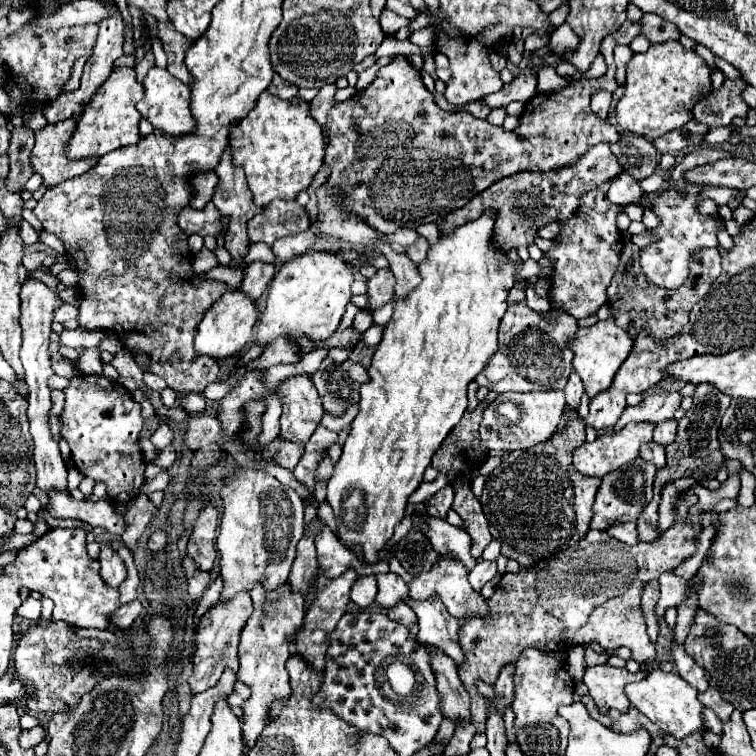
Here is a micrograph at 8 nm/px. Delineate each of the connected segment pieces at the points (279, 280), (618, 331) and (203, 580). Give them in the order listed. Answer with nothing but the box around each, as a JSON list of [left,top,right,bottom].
[[256,250,352,350],[568,318,632,398],[184,556,210,604]]

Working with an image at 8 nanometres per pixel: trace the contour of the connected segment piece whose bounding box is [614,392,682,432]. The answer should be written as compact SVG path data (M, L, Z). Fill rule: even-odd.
M660 392L660 394L646 394L644 400L636 406L626 406L620 420L614 426L614 432L622 430L628 422L650 422L658 424L670 420L674 412L680 408L682 396L678 392Z

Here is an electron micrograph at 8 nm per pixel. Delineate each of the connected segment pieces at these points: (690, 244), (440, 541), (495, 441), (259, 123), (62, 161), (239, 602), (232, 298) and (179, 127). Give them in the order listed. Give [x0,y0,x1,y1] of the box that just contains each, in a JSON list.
[[640,148,730,290],[416,510,476,570],[480,392,566,452],[232,92,324,206],[30,118,96,188],[188,594,252,694],[196,290,258,360],[136,66,196,136]]

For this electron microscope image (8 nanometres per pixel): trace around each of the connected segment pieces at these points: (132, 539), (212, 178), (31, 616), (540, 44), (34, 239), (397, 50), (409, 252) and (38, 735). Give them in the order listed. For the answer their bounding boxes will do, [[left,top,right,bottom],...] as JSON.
[[122,493,158,553],[190,170,218,210],[16,596,40,620],[526,32,550,52],[20,220,40,246],[374,38,420,58],[406,238,428,264],[19,727,46,748]]

